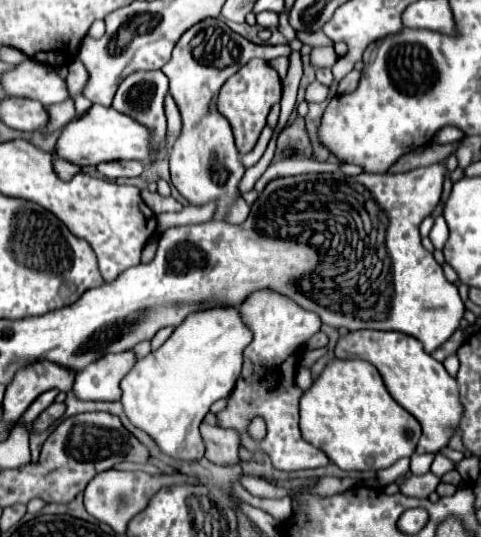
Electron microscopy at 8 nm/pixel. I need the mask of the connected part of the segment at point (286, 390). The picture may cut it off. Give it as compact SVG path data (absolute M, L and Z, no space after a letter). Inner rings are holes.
M253 293L245 305L239 309L243 323L249 327L253 333L253 341L245 347L243 351L243 371L237 379L235 389L227 397L227 407L217 413L217 425L223 429L233 429L239 433L239 443L249 451L257 453L263 451L265 455L271 457L271 463L279 471L299 471L299 469L315 469L315 467L325 467L329 463L327 455L321 449L315 449L311 443L307 443L301 437L299 431L299 399L303 391L295 383L295 371L299 365L299 357L303 353L303 345L321 329L321 319L313 311L301 309L295 301L289 301L289 297L281 297L279 293ZM253 417L261 417L267 425L267 433L263 439L253 439L249 435L249 425Z

